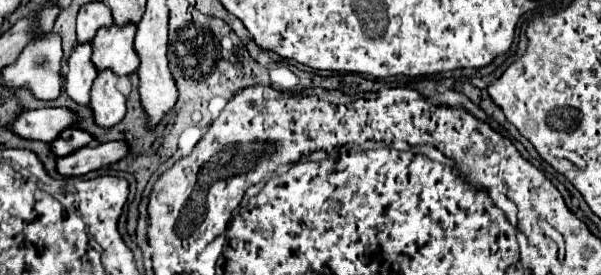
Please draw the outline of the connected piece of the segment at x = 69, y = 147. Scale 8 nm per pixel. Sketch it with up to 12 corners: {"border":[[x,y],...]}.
{"border":[[67,128],[53,140],[51,152],[67,156],[91,144],[85,130]]}

